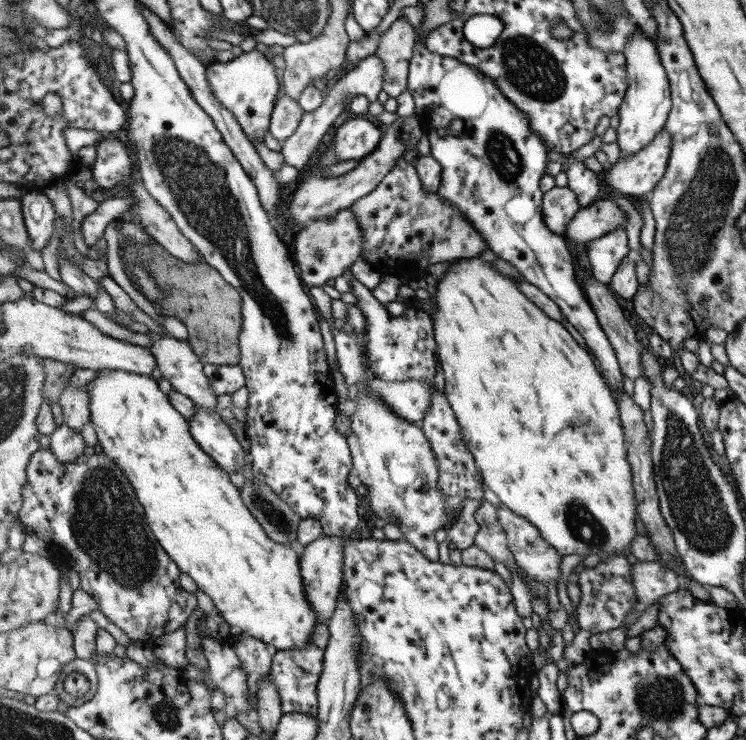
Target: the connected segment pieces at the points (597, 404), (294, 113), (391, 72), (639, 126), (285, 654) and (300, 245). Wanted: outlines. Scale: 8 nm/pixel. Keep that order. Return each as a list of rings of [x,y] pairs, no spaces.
[[[479,257],[462,258],[453,261],[452,265],[440,277],[434,289],[436,291],[436,312],[434,333],[438,344],[438,354],[441,360],[442,372],[445,378],[445,391],[451,406],[454,408],[458,421],[462,426],[465,442],[476,458],[479,470],[482,472],[486,486],[497,494],[498,498],[518,516],[535,524],[543,534],[543,538],[561,554],[569,556],[599,556],[599,563],[605,564],[615,556],[632,558],[632,546],[637,538],[635,514],[638,504],[634,489],[634,476],[626,445],[626,429],[622,425],[620,406],[615,394],[610,389],[601,368],[595,362],[589,350],[579,346],[579,342],[569,334],[569,330],[547,316],[547,313],[535,304],[521,289],[515,280],[501,274],[493,263],[481,260]]]
[[[292,96],[281,97],[272,116],[270,134],[281,143],[286,141],[295,134],[305,114]]]
[[[404,13],[381,35],[375,54],[383,59],[387,71],[383,89],[394,99],[409,88],[408,77],[415,44],[416,30]]]
[[[638,30],[627,42],[624,55],[627,58],[629,89],[619,109],[620,124],[617,128],[617,143],[622,156],[633,156],[650,146],[656,136],[665,130],[672,110],[672,89],[671,80],[659,55],[658,40],[653,42],[647,34]]]
[[[319,623],[303,650],[278,650],[277,655],[273,657],[271,666],[271,678],[276,682],[282,698],[282,709],[285,714],[303,713],[309,716],[318,716],[319,699],[318,684],[323,674],[323,662],[329,641],[332,634],[328,624]]]
[[[352,207],[339,211],[335,216],[320,218],[305,225],[295,237],[295,260],[298,260],[303,280],[309,287],[323,286],[329,278],[345,276],[349,266],[362,256],[363,233],[358,216]]]

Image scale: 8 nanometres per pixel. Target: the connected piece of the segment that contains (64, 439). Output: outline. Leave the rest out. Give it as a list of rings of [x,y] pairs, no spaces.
[[[63,421],[58,429],[50,435],[50,450],[63,464],[69,464],[85,452],[85,440],[81,431],[71,428]]]

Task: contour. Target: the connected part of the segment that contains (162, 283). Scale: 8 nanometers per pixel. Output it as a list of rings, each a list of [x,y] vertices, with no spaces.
[[[133,243],[126,244],[123,247],[122,258],[123,268],[126,264],[134,264],[134,262],[142,262],[148,260],[148,271],[156,283],[162,290],[166,297],[157,302],[151,302],[155,310],[159,310],[160,315],[174,316],[180,319],[181,323],[188,329],[188,343],[198,353],[199,358],[203,364],[218,364],[218,365],[234,365],[241,362],[240,349],[240,334],[243,330],[243,313],[242,313],[242,296],[241,293],[229,282],[226,278],[208,262],[199,261],[198,263],[190,263],[184,261],[182,258],[173,256],[163,245],[152,245],[145,243],[142,247],[136,247]]]

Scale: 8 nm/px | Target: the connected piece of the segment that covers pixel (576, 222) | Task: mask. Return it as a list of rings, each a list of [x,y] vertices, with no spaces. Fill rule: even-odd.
[[[602,197],[597,203],[581,207],[567,225],[564,236],[573,244],[586,245],[616,228],[624,227],[627,222],[629,218],[619,204]]]

